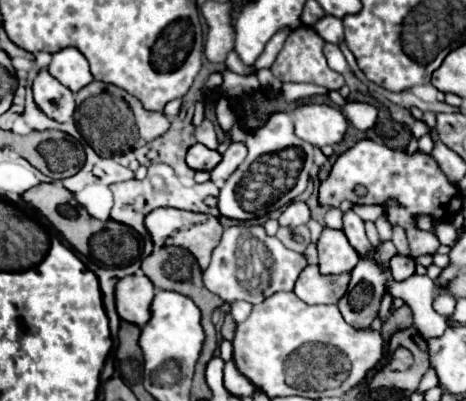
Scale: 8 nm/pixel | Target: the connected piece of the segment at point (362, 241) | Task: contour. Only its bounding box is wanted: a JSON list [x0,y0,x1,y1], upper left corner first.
[342,210,370,256]

